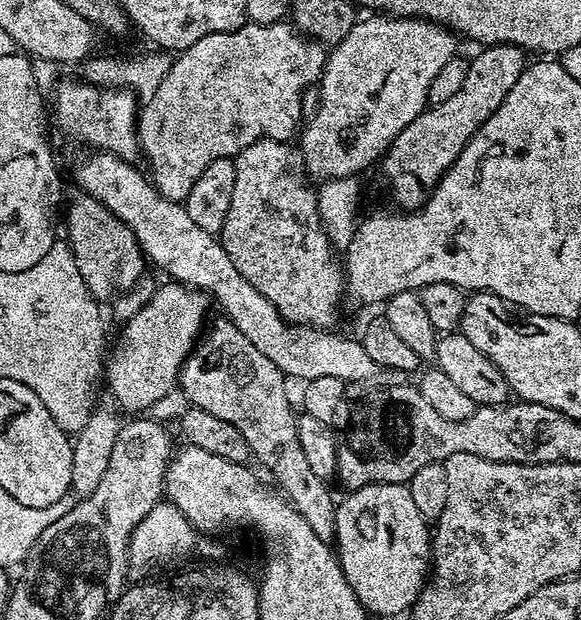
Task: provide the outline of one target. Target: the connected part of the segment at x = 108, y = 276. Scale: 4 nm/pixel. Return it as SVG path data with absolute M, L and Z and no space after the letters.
M78 196L66 210L66 234L68 245L74 253L76 268L83 277L91 296L97 300L113 299L115 296L133 290L143 281L142 274L148 267L138 237L116 217L104 204L94 198Z

